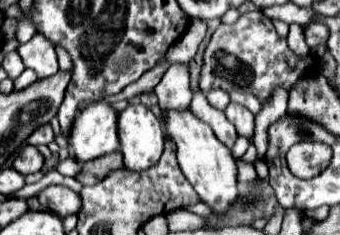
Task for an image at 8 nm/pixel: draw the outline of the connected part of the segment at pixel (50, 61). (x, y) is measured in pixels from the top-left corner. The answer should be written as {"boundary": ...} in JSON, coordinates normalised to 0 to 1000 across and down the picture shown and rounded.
{"boundary":[[[97,153],[85,179],[56,196],[56,238],[68,247],[68,272],[91,298],[103,298],[109,332],[144,332],[156,315],[168,315],[174,281],[168,281],[168,230],[156,187],[144,187],[144,170],[132,170],[126,153]]]}

